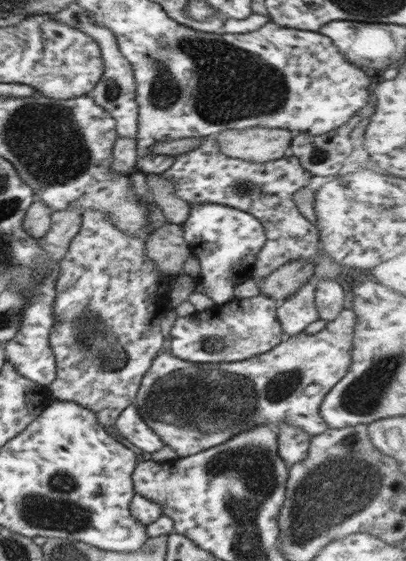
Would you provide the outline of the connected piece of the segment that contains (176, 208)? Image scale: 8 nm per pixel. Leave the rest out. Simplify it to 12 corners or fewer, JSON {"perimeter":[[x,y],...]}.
{"perimeter":[[146,175],[150,197],[168,224],[182,224],[189,202],[176,196],[172,179]]}

